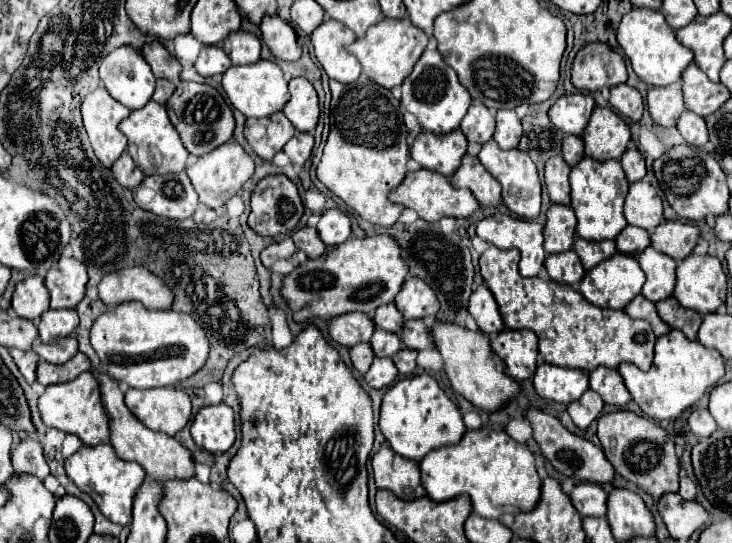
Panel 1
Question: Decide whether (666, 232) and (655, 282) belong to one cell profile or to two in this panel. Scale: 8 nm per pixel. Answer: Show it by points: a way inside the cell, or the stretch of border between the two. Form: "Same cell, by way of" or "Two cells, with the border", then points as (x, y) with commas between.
Two cells, with the border (651, 245), (658, 252), (670, 256), (670, 258), (679, 263)

